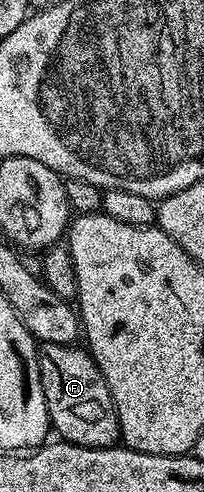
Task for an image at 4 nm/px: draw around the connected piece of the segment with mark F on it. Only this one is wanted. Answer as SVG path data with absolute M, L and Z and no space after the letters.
M44 343L37 350L39 375L52 432L57 433L60 440L69 441L73 445L92 449L116 446L121 428L117 422L115 403L111 399L107 379L103 379L88 348L77 348L76 344Z

